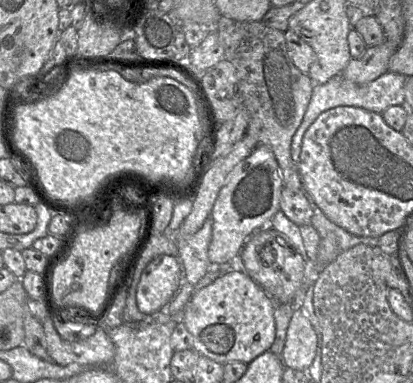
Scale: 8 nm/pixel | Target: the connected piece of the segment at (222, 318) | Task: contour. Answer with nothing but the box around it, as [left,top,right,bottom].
[182,272,275,365]

